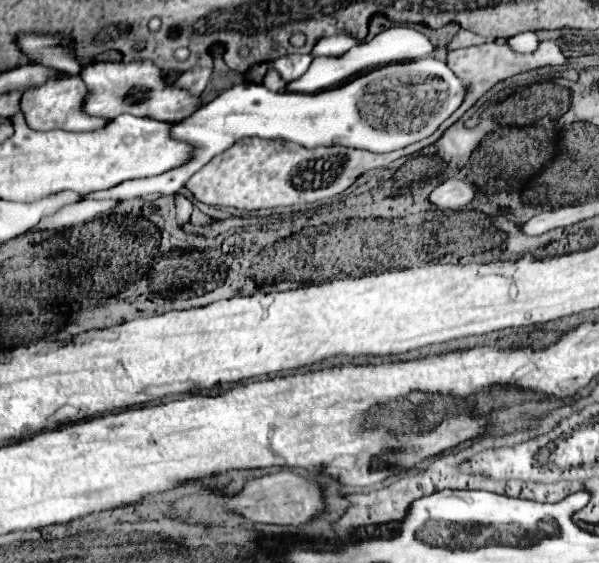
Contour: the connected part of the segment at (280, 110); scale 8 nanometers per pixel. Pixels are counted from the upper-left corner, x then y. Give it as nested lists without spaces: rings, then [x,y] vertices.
[[[448,68],[448,96],[420,96],[420,100],[404,100],[404,102],[400,100],[394,106],[388,104],[388,122],[380,120],[380,126],[378,126],[372,120],[368,120],[368,114],[364,114],[364,106],[264,104],[264,86],[254,82],[248,82],[246,86],[242,82],[220,92],[218,98],[202,104],[200,110],[184,118],[180,126],[172,126],[172,138],[178,138],[180,142],[192,142],[192,146],[196,146],[196,158],[190,158],[192,162],[188,162],[188,166],[180,166],[180,170],[168,170],[156,178],[152,176],[152,178],[136,178],[132,182],[122,182],[122,186],[112,186],[112,190],[104,190],[104,198],[126,200],[126,198],[146,196],[152,192],[176,194],[188,182],[188,178],[194,172],[198,172],[206,162],[210,162],[216,154],[228,150],[240,138],[252,138],[252,136],[264,138],[264,140],[280,138],[308,148],[348,146],[348,148],[362,148],[370,152],[392,152],[430,136],[462,104],[462,98],[464,98],[464,84]]]

